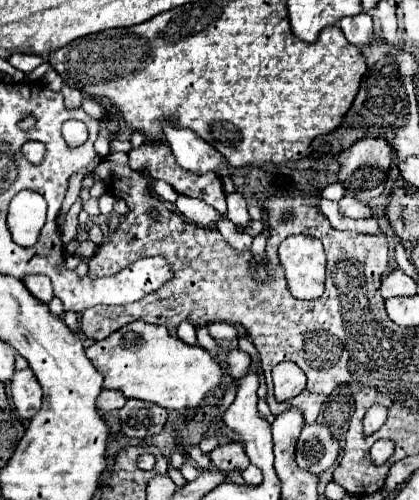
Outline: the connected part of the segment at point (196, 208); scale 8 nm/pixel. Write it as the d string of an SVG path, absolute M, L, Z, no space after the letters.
M190 196L178 198L176 208L178 208L180 214L184 214L186 218L190 218L192 222L196 222L200 226L206 226L206 228L214 228L220 220L226 218L224 214L216 214L216 210L212 206L208 206L206 202L190 198Z

